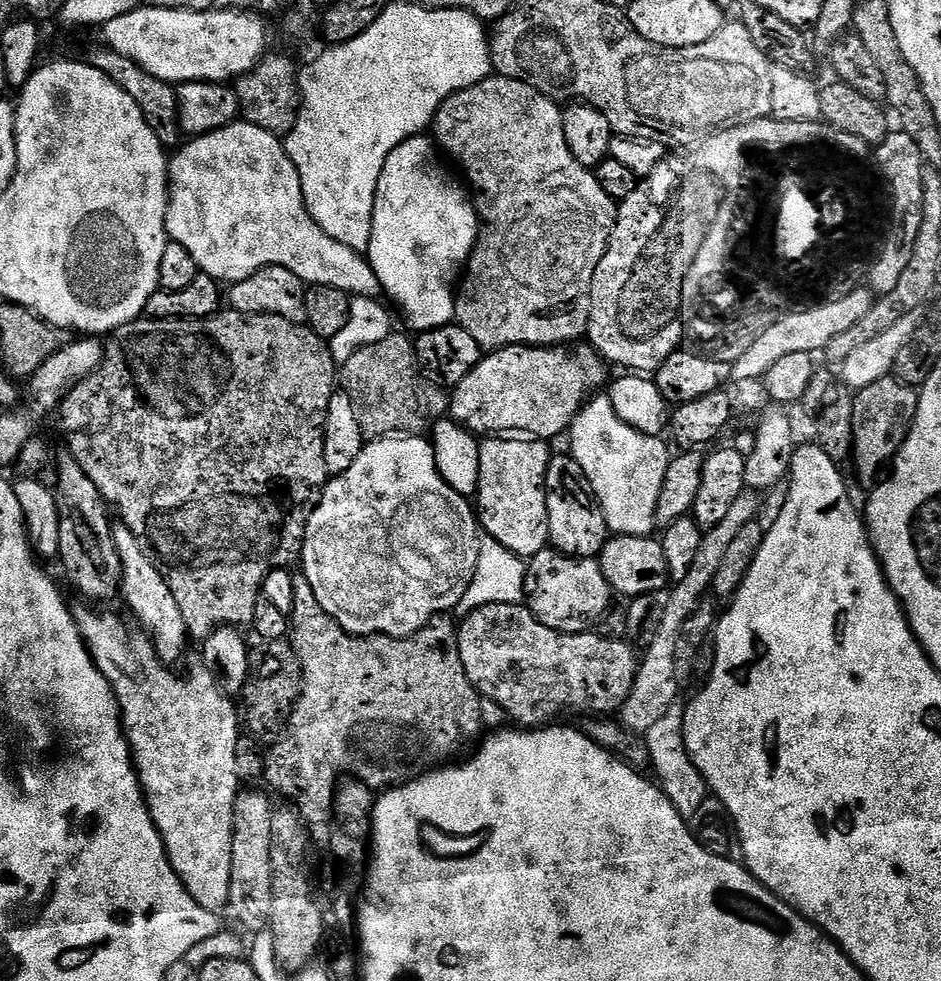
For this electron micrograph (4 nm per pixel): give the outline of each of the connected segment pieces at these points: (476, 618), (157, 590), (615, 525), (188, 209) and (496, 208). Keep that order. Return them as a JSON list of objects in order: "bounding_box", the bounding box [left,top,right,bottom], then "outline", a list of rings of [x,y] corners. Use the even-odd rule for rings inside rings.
[{"bounding_box":[456,603,638,730],"outline":[[[523,603],[476,608],[459,621],[456,633],[458,658],[468,683],[476,687],[489,705],[497,704],[516,723],[513,725],[524,730],[551,725],[559,721],[556,719],[563,712],[581,712],[584,718],[619,713],[634,686],[638,656],[628,640],[611,640],[596,630],[578,634],[550,630],[550,626],[542,626],[542,622],[538,622],[538,618],[534,618],[532,611]]]},{"bounding_box":[112,523,190,666],"outline":[[[113,523],[112,538],[120,559],[122,600],[128,603],[133,618],[145,628],[141,629],[152,641],[156,657],[165,666],[176,666],[176,663],[183,658],[188,644],[190,645],[190,637],[186,630],[186,622],[182,622],[182,610],[178,610],[178,602],[174,602],[174,594],[170,594],[167,575],[157,567],[153,557],[146,551],[145,545],[125,524]]]},{"bounding_box":[566,394,670,536],"outline":[[[596,394],[589,399],[588,403],[581,408],[580,413],[575,416],[572,420],[572,426],[570,431],[567,433],[566,440],[572,443],[570,448],[570,454],[578,462],[578,466],[584,472],[584,479],[587,487],[590,489],[593,496],[596,497],[596,503],[600,505],[602,514],[606,518],[606,526],[608,527],[609,533],[617,536],[652,536],[656,527],[656,510],[658,508],[658,494],[662,492],[662,482],[666,478],[666,470],[668,469],[668,462],[670,459],[670,451],[663,444],[663,439],[660,436],[647,436],[641,432],[636,432],[633,428],[628,428],[616,417],[616,411],[611,406],[611,398],[608,394]]]},{"bounding_box":[166,122,382,297],"outline":[[[237,122],[228,124],[224,128],[214,130],[205,136],[197,136],[189,139],[183,146],[175,149],[174,155],[168,161],[168,209],[166,210],[166,230],[171,243],[178,246],[184,246],[186,250],[190,250],[190,258],[194,258],[197,269],[203,275],[208,276],[214,281],[223,282],[225,285],[231,286],[250,278],[258,270],[263,268],[285,268],[290,270],[298,279],[303,280],[305,285],[311,286],[321,284],[322,286],[334,286],[338,290],[347,292],[353,297],[379,297],[382,289],[378,278],[374,274],[372,265],[361,253],[348,249],[330,238],[319,228],[308,215],[308,208],[304,205],[304,195],[302,194],[302,184],[298,178],[298,170],[294,166],[294,162],[290,162],[290,158],[286,154],[281,137],[274,132],[262,130],[262,126],[250,124],[247,122]]]},{"bounding_box":[430,74,618,350],"outline":[[[489,74],[482,82],[464,88],[462,91],[454,93],[450,98],[446,98],[430,125],[431,135],[434,137],[439,151],[443,155],[445,152],[468,175],[468,180],[472,183],[470,196],[474,201],[478,217],[478,231],[476,233],[476,244],[472,248],[472,253],[468,256],[467,265],[458,284],[454,320],[462,330],[466,330],[466,334],[470,334],[470,338],[474,338],[474,342],[478,342],[481,350],[509,348],[519,344],[564,346],[569,342],[579,341],[587,333],[587,315],[552,315],[555,312],[564,312],[567,308],[574,307],[575,304],[587,305],[594,282],[594,274],[598,270],[598,262],[602,262],[602,258],[606,254],[608,243],[612,237],[612,228],[616,225],[618,204],[617,201],[610,198],[610,194],[606,194],[606,190],[602,190],[602,186],[598,186],[595,171],[581,168],[580,163],[570,154],[570,148],[566,146],[566,134],[562,134],[563,121],[564,114],[561,105],[553,97],[544,96],[538,90],[534,90],[534,86],[530,86],[521,80],[511,80],[499,74]]]}]

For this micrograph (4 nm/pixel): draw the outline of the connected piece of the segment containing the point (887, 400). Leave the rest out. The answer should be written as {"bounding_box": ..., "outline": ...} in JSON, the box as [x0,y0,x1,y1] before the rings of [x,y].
{"bounding_box":[850,378,919,479],"outline":[[[895,378],[879,380],[874,382],[874,386],[866,386],[861,392],[855,393],[850,456],[853,461],[856,459],[856,472],[862,479],[870,479],[899,452],[912,429],[919,401],[917,389]]]}

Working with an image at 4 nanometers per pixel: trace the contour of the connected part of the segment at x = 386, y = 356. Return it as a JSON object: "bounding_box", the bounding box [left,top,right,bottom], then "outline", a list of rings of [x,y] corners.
{"bounding_box":[339,335,449,441],"outline":[[[388,335],[382,342],[359,349],[349,361],[339,365],[339,391],[350,398],[358,426],[362,426],[362,434],[369,441],[390,436],[424,436],[449,415],[449,393],[420,372],[414,340],[408,336]]]}

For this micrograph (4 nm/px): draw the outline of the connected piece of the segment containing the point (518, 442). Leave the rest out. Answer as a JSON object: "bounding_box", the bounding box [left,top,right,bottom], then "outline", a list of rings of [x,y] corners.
{"bounding_box":[474,438,554,558],"outline":[[[488,438],[480,446],[480,477],[474,497],[479,527],[521,558],[536,556],[550,544],[546,470],[554,452],[548,448],[545,441],[535,438]]]}

